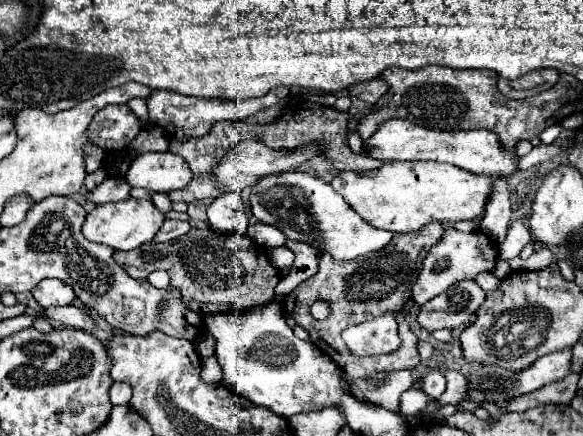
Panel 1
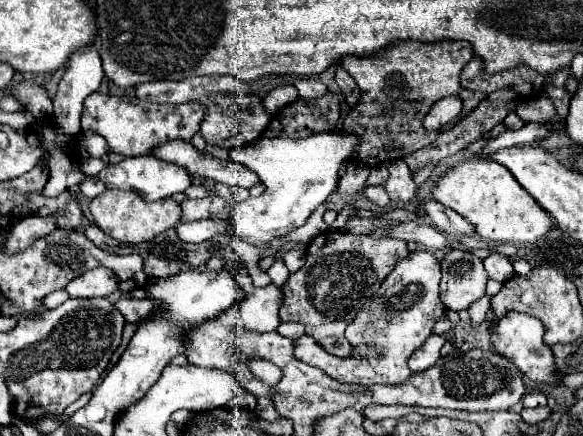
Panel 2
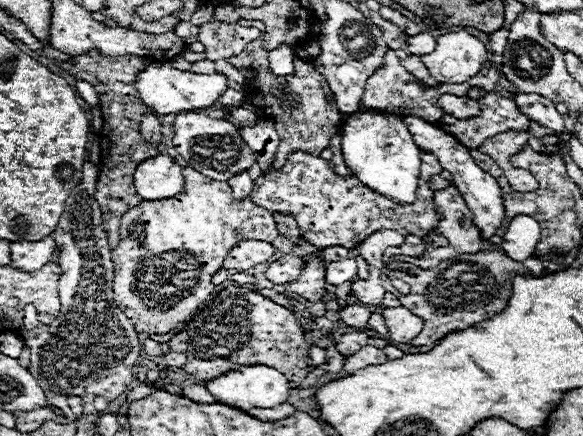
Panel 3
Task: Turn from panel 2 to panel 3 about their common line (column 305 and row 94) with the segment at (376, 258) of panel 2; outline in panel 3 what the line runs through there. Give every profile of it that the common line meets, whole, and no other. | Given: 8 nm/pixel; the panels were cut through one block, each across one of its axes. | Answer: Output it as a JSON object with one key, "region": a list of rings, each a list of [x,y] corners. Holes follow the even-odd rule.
{"region":[[[294,58],[294,76],[288,76],[288,78],[276,78],[270,72],[242,72],[242,74],[246,76],[246,84],[250,90],[264,94],[266,106],[262,108],[262,114],[274,120],[276,132],[282,138],[274,154],[276,168],[284,166],[292,150],[302,150],[302,152],[320,156],[320,152],[328,146],[330,136],[334,132],[340,132],[342,114],[338,112],[338,108],[328,106],[326,94],[330,94],[330,88],[326,86],[326,80],[322,78],[322,74],[318,74],[308,62]]]}

